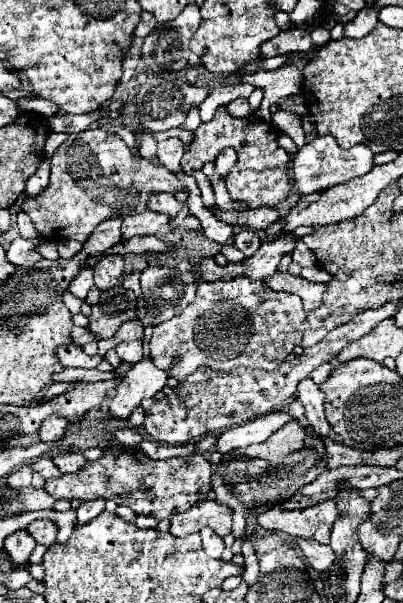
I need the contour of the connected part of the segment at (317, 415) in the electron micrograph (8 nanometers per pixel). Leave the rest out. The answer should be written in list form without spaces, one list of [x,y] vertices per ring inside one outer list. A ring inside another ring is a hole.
[[[303,378],[299,382],[299,386],[297,386],[297,398],[305,406],[305,418],[309,420],[311,428],[315,432],[319,432],[321,436],[331,436],[331,440],[339,440],[339,436],[335,436],[335,432],[331,432],[331,426],[327,424],[325,412],[323,412],[325,396],[323,396],[319,386],[311,378]]]

